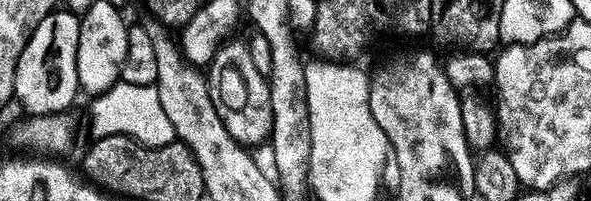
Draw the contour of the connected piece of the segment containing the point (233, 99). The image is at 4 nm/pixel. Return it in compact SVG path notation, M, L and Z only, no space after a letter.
M230 41L221 46L207 68L210 101L214 101L214 109L218 117L222 117L222 125L226 125L230 137L236 143L249 145L248 143L260 143L263 139L265 142L272 134L272 106L268 81L254 69L251 59L242 58L241 44L239 47L234 42Z

